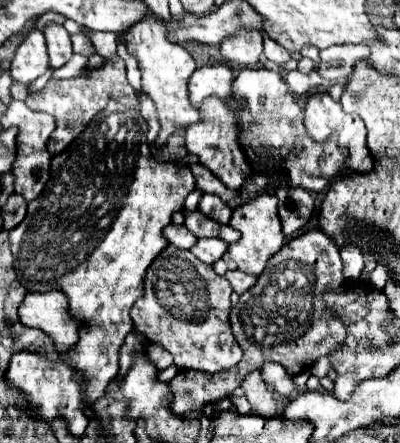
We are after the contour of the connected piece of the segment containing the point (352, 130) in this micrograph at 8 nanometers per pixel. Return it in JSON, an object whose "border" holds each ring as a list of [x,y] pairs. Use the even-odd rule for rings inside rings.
{"border":[[[329,93],[325,95],[313,95],[307,99],[305,103],[305,129],[307,129],[307,135],[315,141],[323,141],[327,135],[331,133],[337,133],[339,139],[341,139],[341,145],[345,145],[349,149],[349,165],[353,171],[359,171],[359,173],[367,173],[373,169],[373,157],[371,157],[371,151],[369,147],[365,145],[365,125],[363,121],[357,117],[357,115],[347,115],[343,109],[341,109],[341,103],[333,101]]]}

